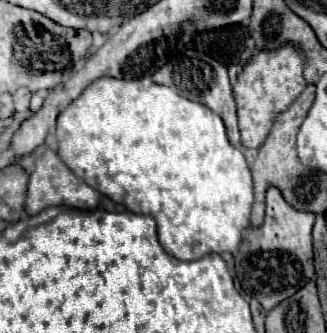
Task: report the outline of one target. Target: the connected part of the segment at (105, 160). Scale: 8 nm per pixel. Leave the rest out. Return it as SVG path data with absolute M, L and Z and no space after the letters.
M98 78L96 82L92 82L64 112L60 112L58 120L56 120L56 140L58 140L58 156L60 160L78 176L82 178L88 186L92 186L94 190L98 190L100 194L108 196L112 202L124 204L130 212L134 214L146 214L152 216L158 224L158 240L162 244L162 248L178 258L178 260L200 260L206 254L222 254L222 252L236 252L242 240L242 230L248 226L250 222L250 208L252 208L252 176L248 170L248 164L244 160L244 154L232 146L226 138L226 128L222 118L212 112L210 108L206 108L204 104L192 102L188 98L178 96L174 90L160 86L160 84L150 84L144 86L140 80L118 80L118 78Z

